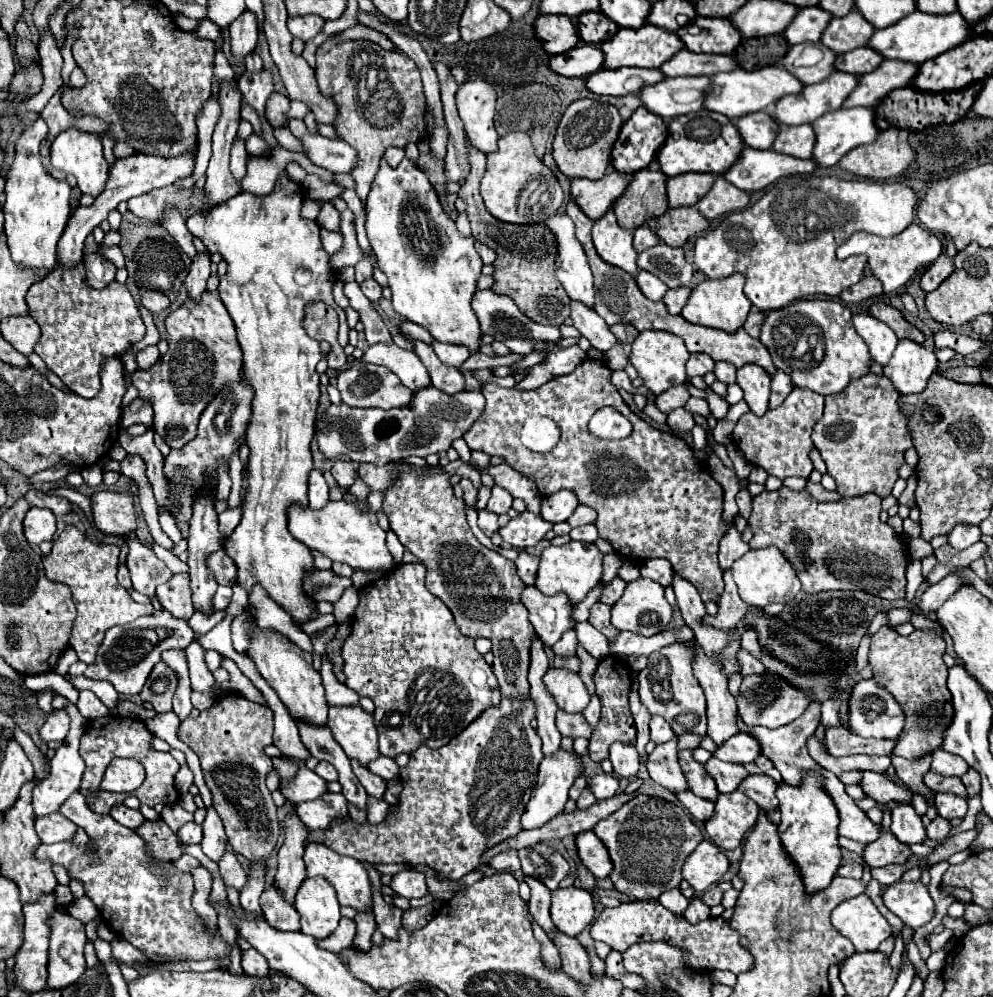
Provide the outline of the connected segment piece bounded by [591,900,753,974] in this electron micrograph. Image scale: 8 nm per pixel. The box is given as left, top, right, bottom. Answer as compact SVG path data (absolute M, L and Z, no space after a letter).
M633 900L627 904L621 904L617 908L605 908L595 924L591 926L593 940L601 940L609 944L613 950L623 952L635 942L653 942L653 940L665 940L667 944L685 948L685 960L689 960L689 968L695 972L713 972L713 970L729 970L733 974L749 972L753 968L753 956L751 952L739 944L739 932L729 926L729 920L723 916L711 916L707 920L701 920L701 924L689 924L683 916L675 916L671 910L667 910L657 900L643 902Z

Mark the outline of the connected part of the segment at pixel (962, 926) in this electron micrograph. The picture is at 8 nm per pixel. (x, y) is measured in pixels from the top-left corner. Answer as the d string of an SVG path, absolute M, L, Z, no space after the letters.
M947 915L943 918L942 925L945 928L954 931L954 937L956 937L957 939L962 938L969 930L966 921L962 917L953 919L952 917Z

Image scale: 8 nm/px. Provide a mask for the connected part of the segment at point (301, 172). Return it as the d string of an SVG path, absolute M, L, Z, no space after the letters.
M290 162L285 171L287 177L298 184L302 184L307 175L306 171L296 162Z

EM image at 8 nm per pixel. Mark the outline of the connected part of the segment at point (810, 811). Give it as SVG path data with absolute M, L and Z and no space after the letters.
M807 774L799 788L789 784L779 784L777 788L781 812L781 824L777 832L783 850L789 854L789 858L797 866L797 872L801 874L807 896L825 890L831 884L837 868L841 866L841 846L837 842L839 814L833 800L821 788L821 782L823 778L819 774Z

